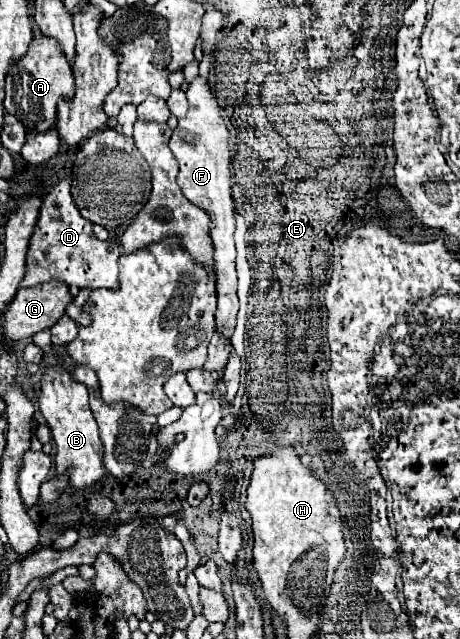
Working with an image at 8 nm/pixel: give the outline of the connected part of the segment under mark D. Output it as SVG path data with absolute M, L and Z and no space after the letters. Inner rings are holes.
M60 180L44 198L36 230L26 256L26 276L22 286L36 286L48 280L62 280L80 288L118 288L118 242L100 242L92 234L92 222L84 220L72 200L70 180Z

